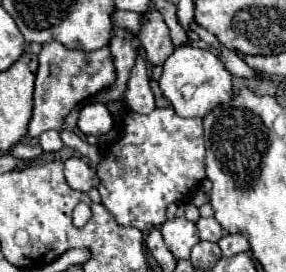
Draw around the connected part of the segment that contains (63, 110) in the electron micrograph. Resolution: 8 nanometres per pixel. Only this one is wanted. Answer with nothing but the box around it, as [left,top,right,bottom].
[21,41,115,143]

